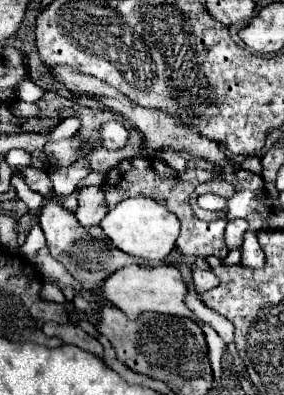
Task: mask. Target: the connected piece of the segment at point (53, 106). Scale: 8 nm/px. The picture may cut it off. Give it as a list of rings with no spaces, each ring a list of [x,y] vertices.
[[[49,91],[37,105],[43,109],[39,117],[51,117],[51,119],[57,119],[57,121],[61,121],[61,117],[59,117],[59,113],[57,113],[59,107],[75,107],[73,101],[67,101],[67,99],[59,97],[59,95],[53,93],[53,91]]]

